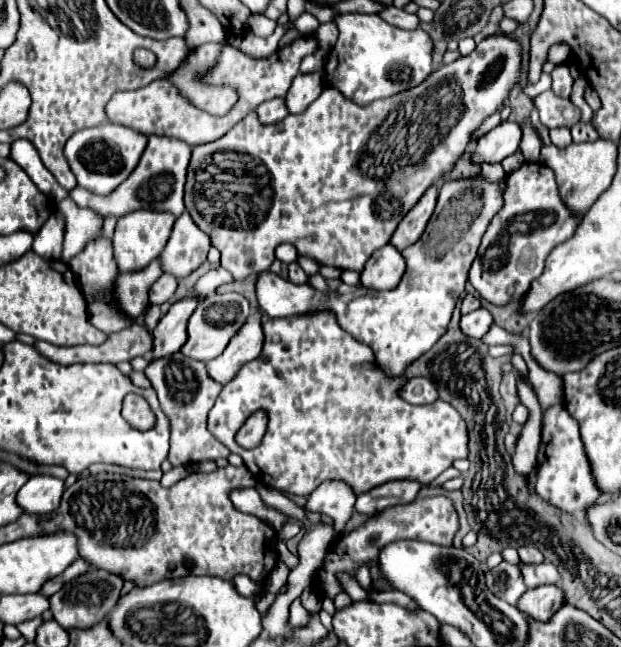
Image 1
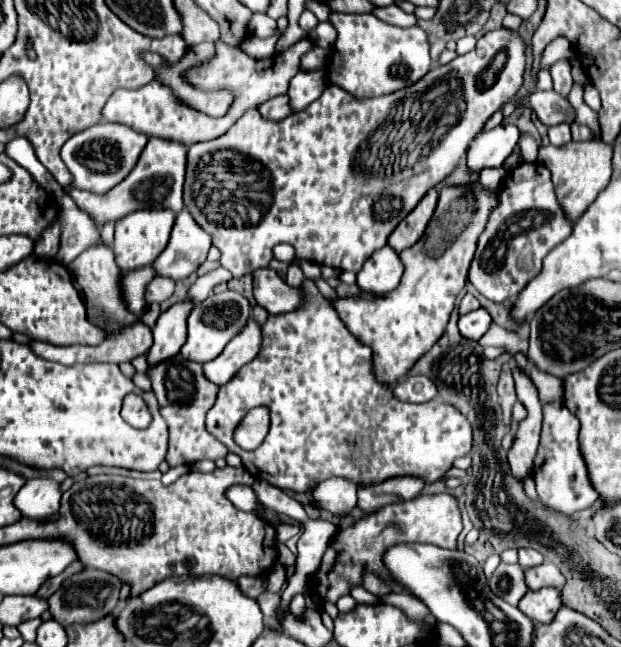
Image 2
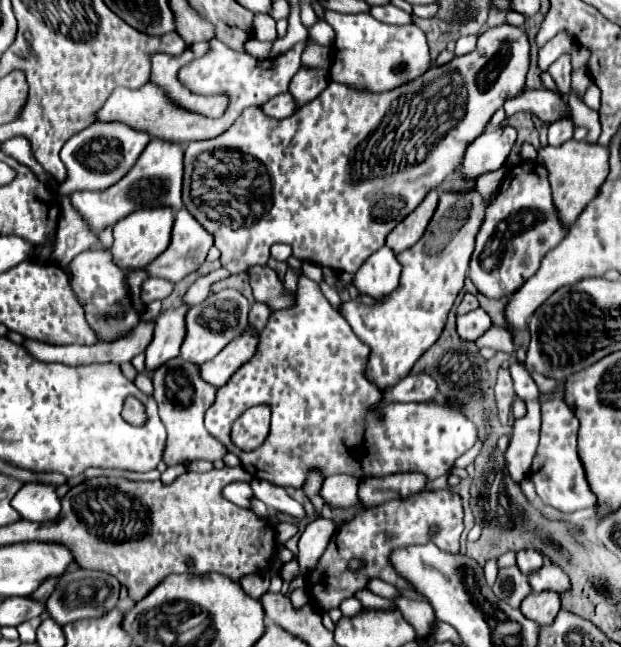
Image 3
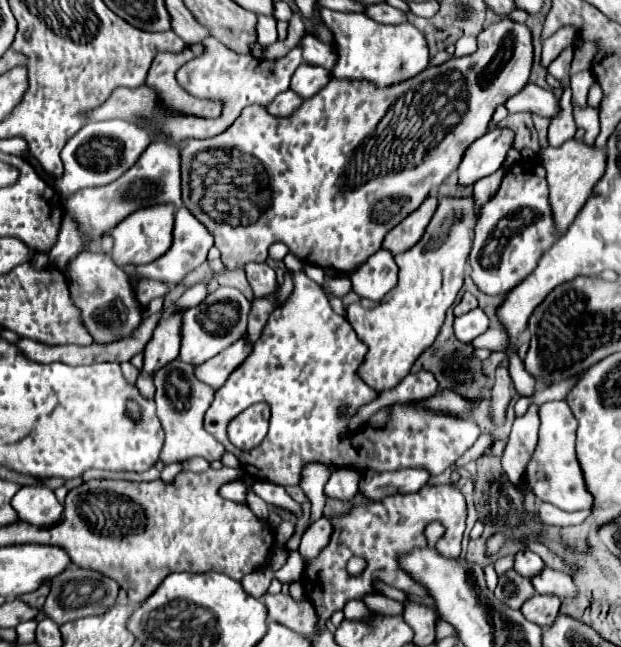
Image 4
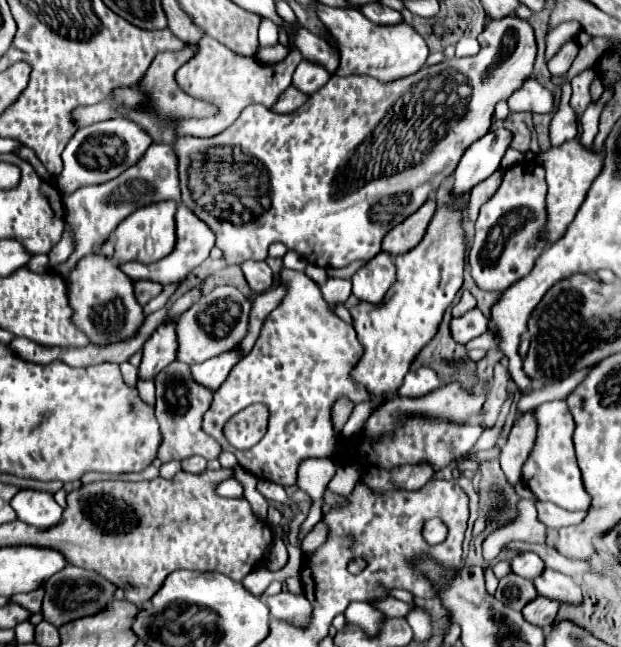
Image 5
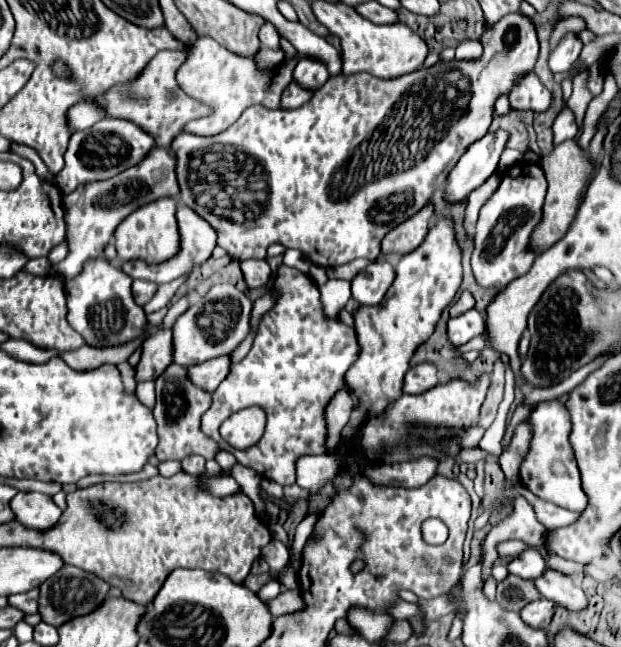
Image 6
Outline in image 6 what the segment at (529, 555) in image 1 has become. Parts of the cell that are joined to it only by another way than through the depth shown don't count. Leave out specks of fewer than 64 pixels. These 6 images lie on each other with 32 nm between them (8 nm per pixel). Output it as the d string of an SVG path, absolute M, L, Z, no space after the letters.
M524 550L522 554L518 554L510 564L508 564L510 574L526 578L526 580L536 580L544 570L546 570L546 562L540 556L538 550Z

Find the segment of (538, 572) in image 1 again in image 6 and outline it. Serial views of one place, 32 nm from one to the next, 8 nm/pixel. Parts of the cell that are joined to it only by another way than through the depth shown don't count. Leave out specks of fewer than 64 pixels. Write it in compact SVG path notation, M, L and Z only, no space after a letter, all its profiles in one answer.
M546 570L540 578L534 580L534 584L538 592L544 598L552 600L556 606L564 606L568 610L582 610L588 604L582 588L570 576L564 576L562 572Z

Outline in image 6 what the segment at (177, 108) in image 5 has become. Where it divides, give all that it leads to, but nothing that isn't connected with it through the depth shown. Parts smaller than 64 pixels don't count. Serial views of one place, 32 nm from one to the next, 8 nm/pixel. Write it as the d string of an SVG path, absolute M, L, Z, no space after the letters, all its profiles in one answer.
M188 50L182 52L158 52L152 62L146 66L146 70L130 84L120 84L110 88L102 102L108 104L108 114L112 118L126 118L132 120L134 124L138 124L140 128L144 128L160 146L170 146L172 140L180 134L182 126L194 118L202 118L208 116L212 110L202 104L200 100L190 98L176 82L174 74L178 70L178 66L184 64L184 60L188 58Z

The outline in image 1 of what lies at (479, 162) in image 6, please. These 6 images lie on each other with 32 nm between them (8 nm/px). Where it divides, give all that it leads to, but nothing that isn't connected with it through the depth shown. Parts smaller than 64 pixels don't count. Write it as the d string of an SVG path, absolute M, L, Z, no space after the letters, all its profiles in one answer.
M500 122L494 130L478 140L474 152L474 162L502 162L506 156L514 154L520 146L522 128L518 122Z

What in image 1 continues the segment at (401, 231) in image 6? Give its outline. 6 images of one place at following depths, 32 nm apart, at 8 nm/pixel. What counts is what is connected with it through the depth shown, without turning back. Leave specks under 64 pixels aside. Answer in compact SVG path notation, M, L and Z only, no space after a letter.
M438 182L432 184L432 188L428 188L428 192L424 192L424 196L418 200L416 208L412 208L412 212L408 212L408 216L404 216L404 220L398 224L398 228L392 236L392 244L398 250L408 248L422 236L422 232L434 212L436 196L438 196Z

